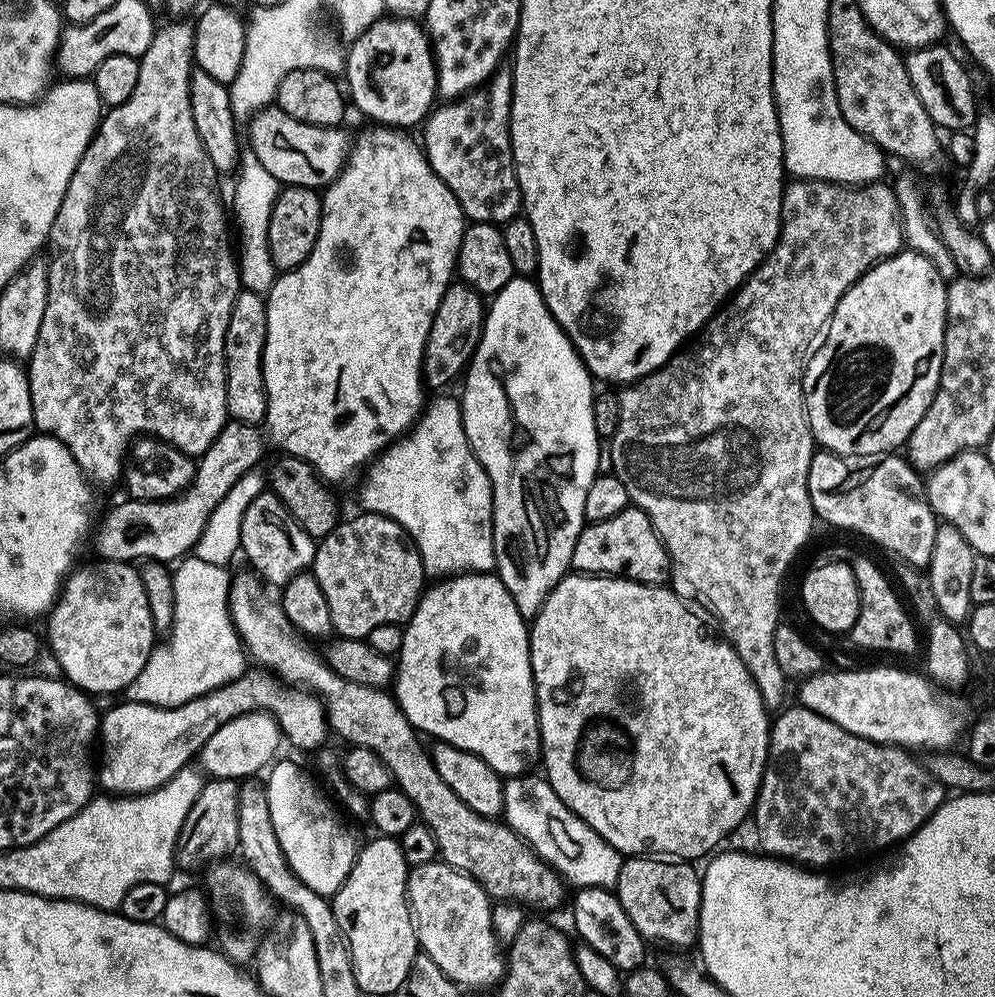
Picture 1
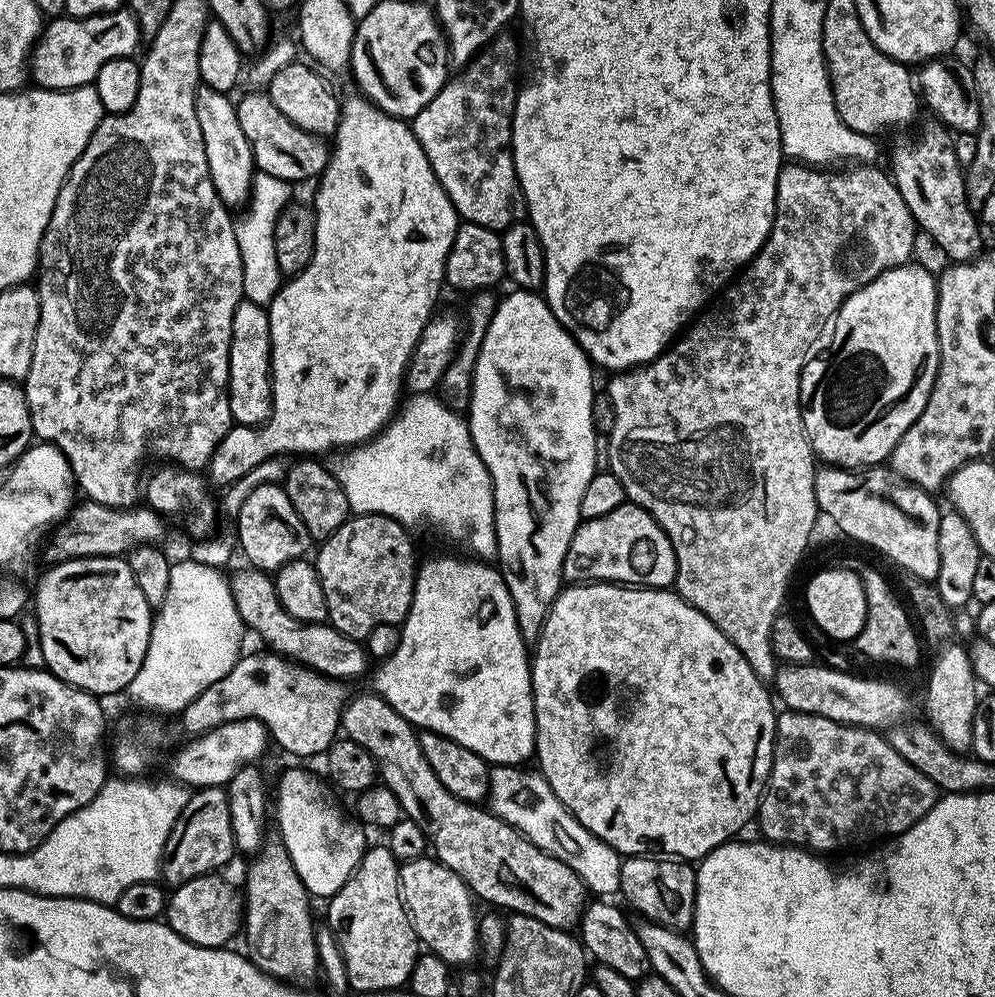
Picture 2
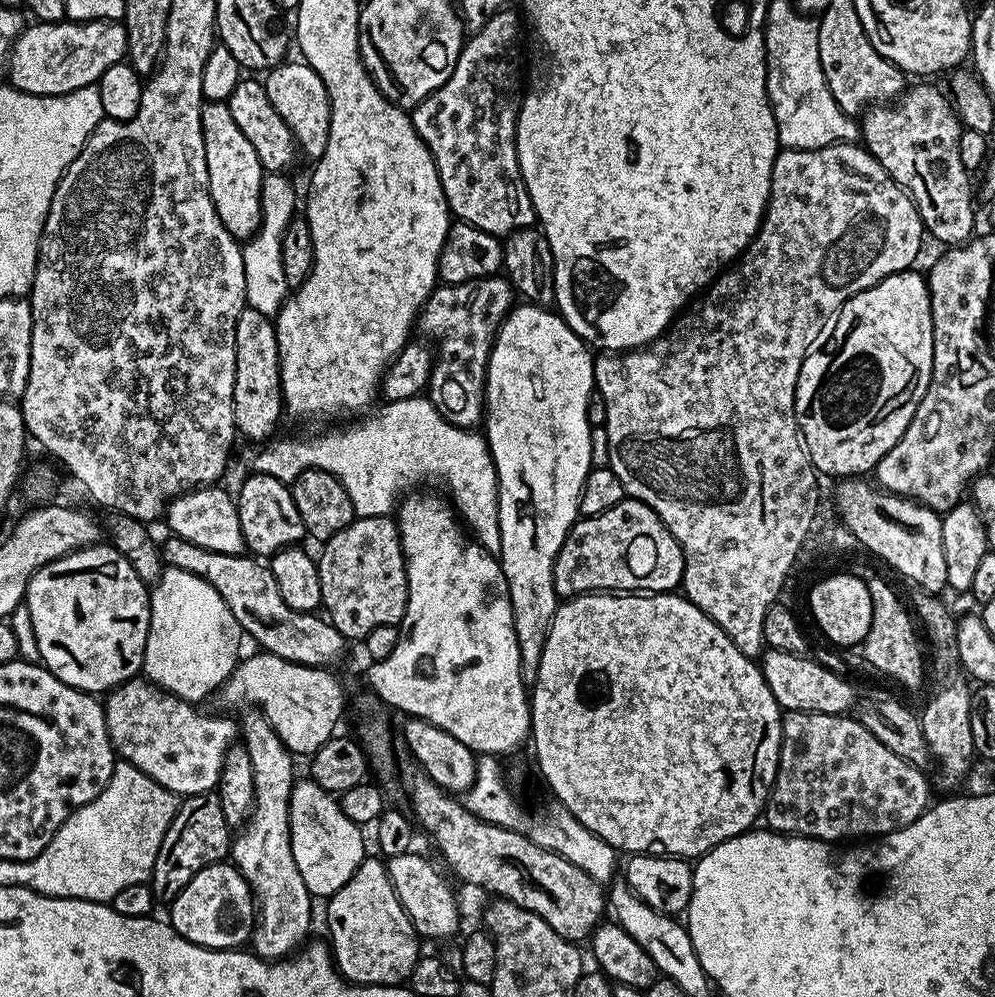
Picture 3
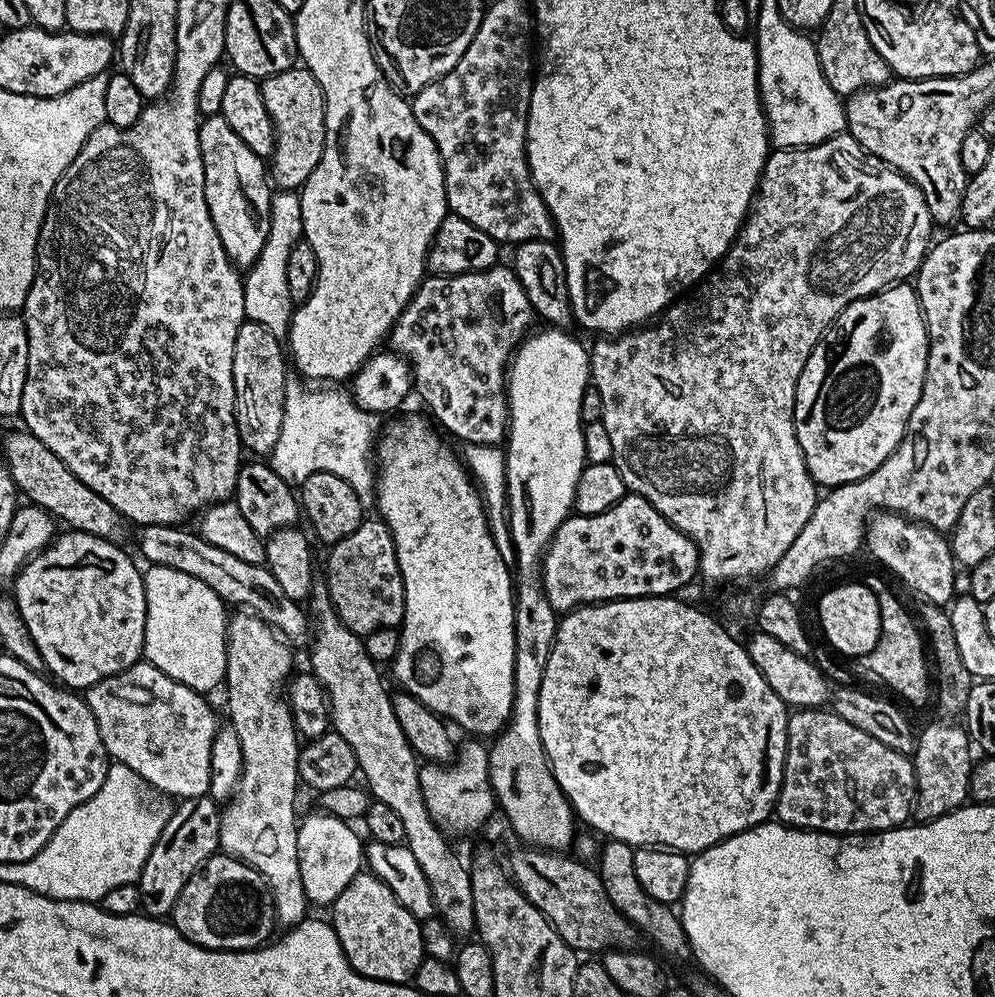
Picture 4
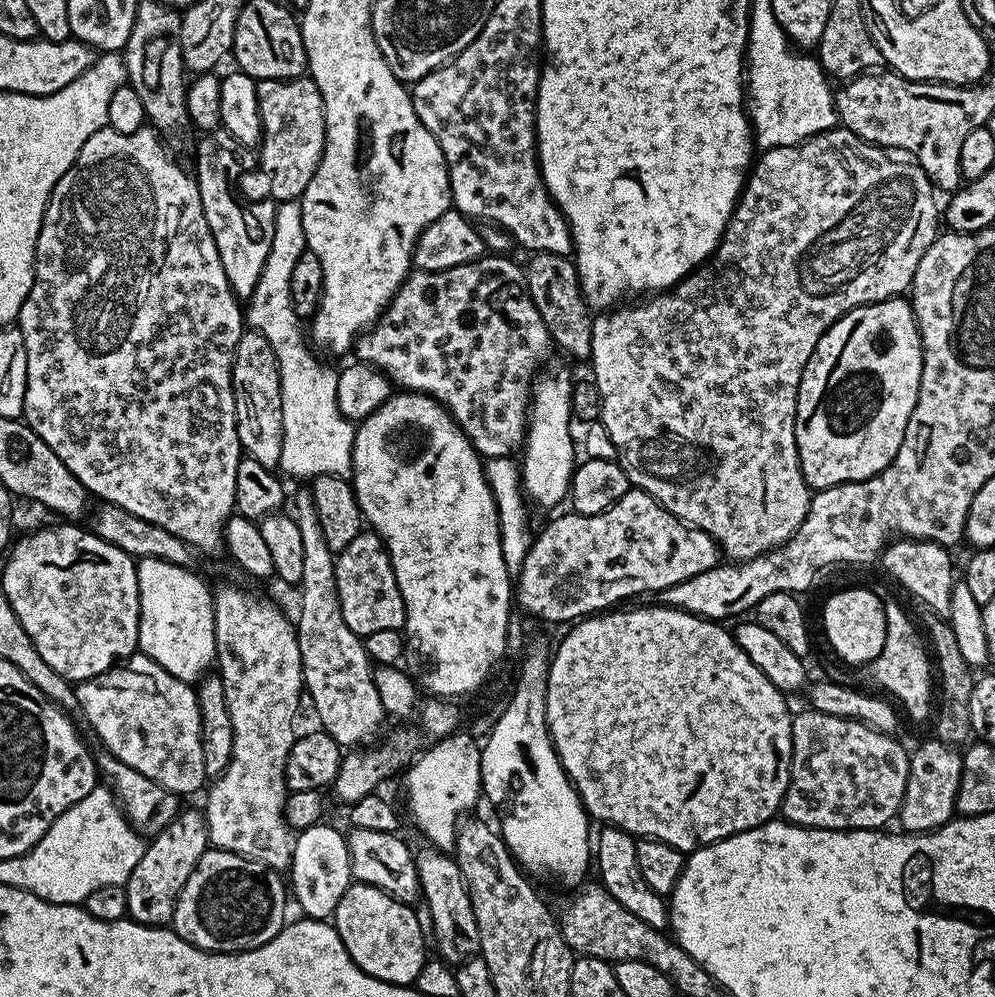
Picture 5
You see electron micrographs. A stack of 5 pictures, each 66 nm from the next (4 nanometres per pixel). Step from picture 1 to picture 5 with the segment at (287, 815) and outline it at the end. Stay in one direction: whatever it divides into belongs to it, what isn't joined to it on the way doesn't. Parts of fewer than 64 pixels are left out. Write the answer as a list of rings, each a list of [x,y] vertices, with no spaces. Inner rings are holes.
[[[317,826],[305,828],[295,837],[292,846],[290,892],[296,895],[305,917],[310,920],[328,920],[333,915],[348,888],[352,875],[352,861],[348,859],[348,841],[345,833]]]

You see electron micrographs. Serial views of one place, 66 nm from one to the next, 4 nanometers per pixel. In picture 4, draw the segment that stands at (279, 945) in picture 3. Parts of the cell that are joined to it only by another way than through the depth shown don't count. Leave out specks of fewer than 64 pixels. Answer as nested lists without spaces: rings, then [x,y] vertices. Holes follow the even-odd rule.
[[[243,610],[237,611],[229,619],[228,622],[228,671],[226,673],[226,688],[228,692],[228,716],[230,726],[238,734],[238,739],[242,742],[242,778],[236,787],[236,793],[232,795],[231,800],[223,805],[220,813],[220,848],[227,855],[235,856],[237,860],[244,861],[254,870],[258,870],[258,874],[264,876],[264,881],[268,883],[268,889],[272,892],[272,901],[274,902],[274,910],[276,911],[276,919],[281,925],[295,926],[305,919],[307,908],[310,908],[308,895],[304,893],[302,886],[302,870],[298,862],[298,815],[296,816],[296,788],[300,784],[300,775],[298,774],[298,758],[302,747],[301,741],[298,739],[298,733],[292,718],[292,710],[288,707],[288,701],[282,695],[286,685],[289,683],[290,677],[293,675],[292,669],[292,652],[293,649],[273,629],[269,628],[266,622],[262,622],[257,616],[251,615]]]

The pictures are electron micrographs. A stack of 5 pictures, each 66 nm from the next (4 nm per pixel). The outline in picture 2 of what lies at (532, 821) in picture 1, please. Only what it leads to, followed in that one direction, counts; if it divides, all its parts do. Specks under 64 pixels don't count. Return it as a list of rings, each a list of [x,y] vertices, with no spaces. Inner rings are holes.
[[[497,764],[488,773],[487,807],[502,822],[518,829],[534,846],[538,846],[546,854],[558,858],[558,862],[566,862],[570,870],[582,878],[589,893],[600,898],[615,897],[620,891],[620,865],[622,857],[615,852],[602,838],[593,836],[568,807],[550,790],[550,782],[539,770],[532,770],[514,764]]]

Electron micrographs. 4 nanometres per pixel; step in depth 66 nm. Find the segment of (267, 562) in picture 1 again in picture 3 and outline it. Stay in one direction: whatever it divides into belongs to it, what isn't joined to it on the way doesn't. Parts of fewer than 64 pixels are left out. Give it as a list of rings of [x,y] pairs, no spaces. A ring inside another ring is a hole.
[[[252,472],[241,482],[240,492],[237,491],[235,497],[238,506],[238,518],[242,522],[244,547],[251,555],[257,558],[271,558],[274,553],[280,552],[284,548],[299,545],[301,543],[300,539],[305,539],[304,523],[298,514],[298,506],[294,506],[292,489],[278,478],[270,478],[270,474]]]

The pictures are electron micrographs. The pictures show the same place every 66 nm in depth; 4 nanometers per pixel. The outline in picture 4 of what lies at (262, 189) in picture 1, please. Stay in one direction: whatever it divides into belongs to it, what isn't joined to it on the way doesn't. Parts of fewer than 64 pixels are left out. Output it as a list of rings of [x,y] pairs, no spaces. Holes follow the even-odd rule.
[[[292,190],[277,191],[272,198],[270,230],[266,234],[266,246],[262,246],[262,254],[258,254],[251,268],[247,269],[243,282],[245,317],[266,326],[270,334],[281,338],[287,337],[294,311],[290,290],[286,290],[286,262],[290,262],[290,250],[294,250],[303,234],[299,195]]]

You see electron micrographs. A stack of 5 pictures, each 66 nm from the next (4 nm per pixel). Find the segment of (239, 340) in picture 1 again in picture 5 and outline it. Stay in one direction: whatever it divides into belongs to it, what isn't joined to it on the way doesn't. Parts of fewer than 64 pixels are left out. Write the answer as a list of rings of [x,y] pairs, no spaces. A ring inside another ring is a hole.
[[[246,330],[232,363],[232,389],[236,403],[236,429],[240,447],[254,462],[276,470],[282,458],[282,382],[278,358],[262,334]]]

